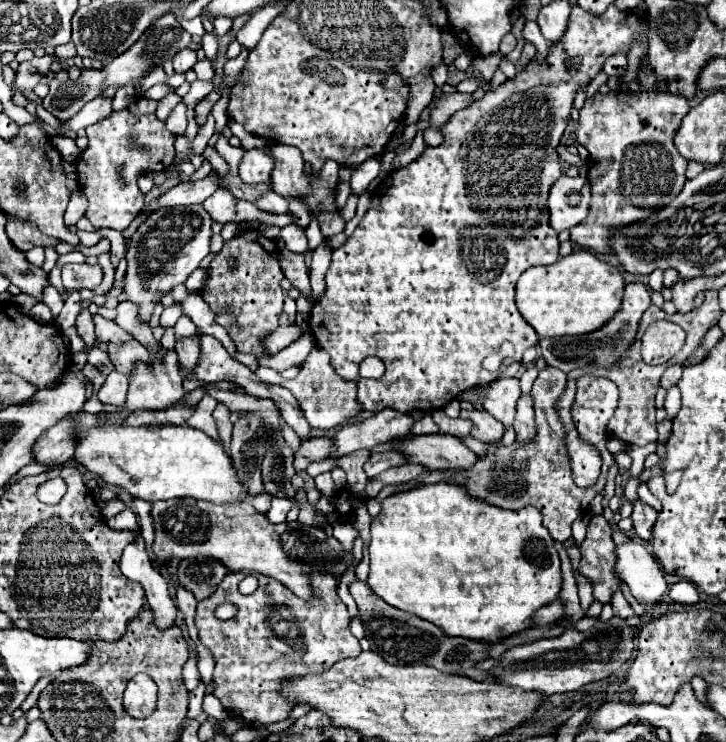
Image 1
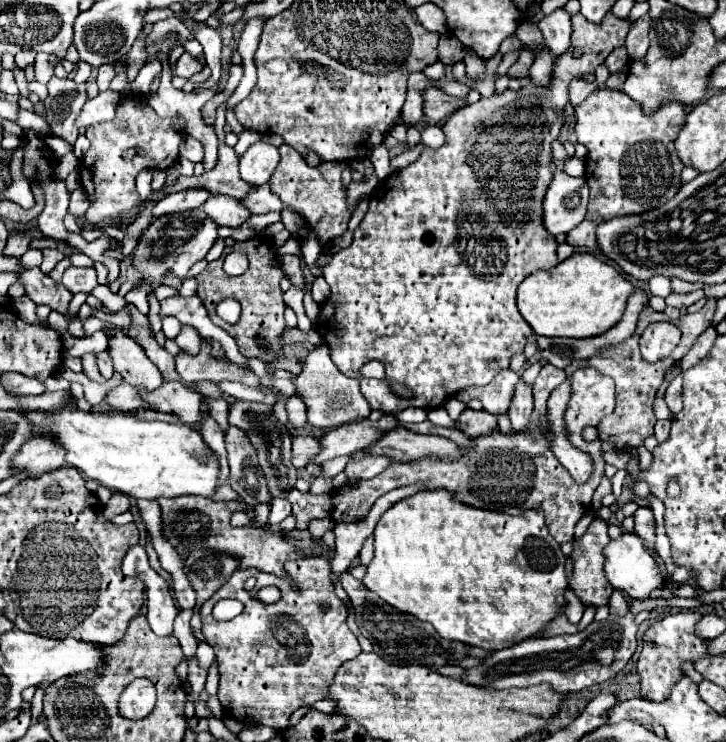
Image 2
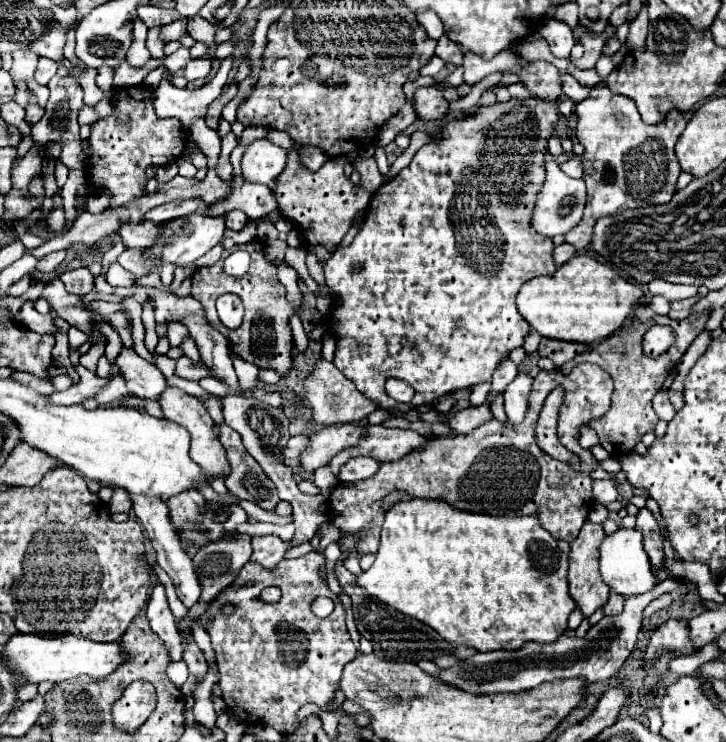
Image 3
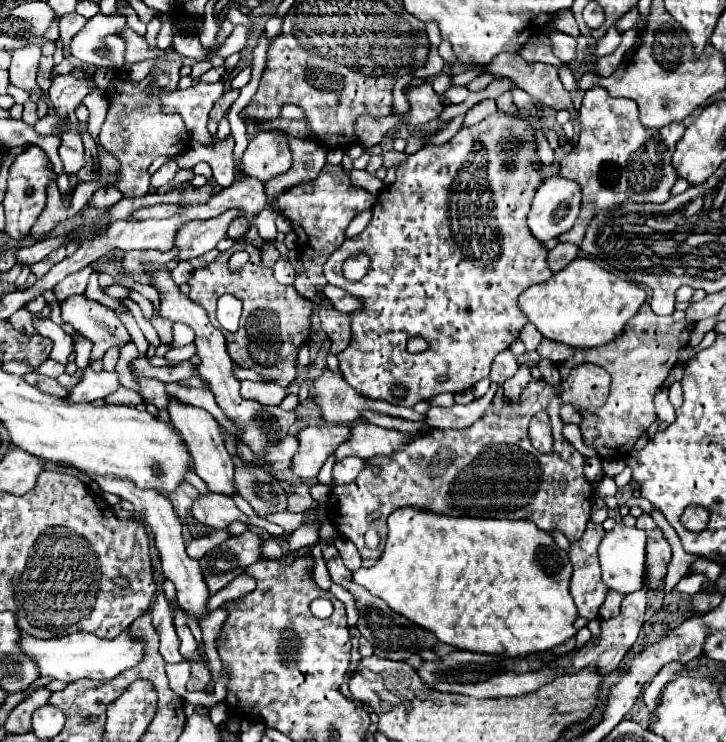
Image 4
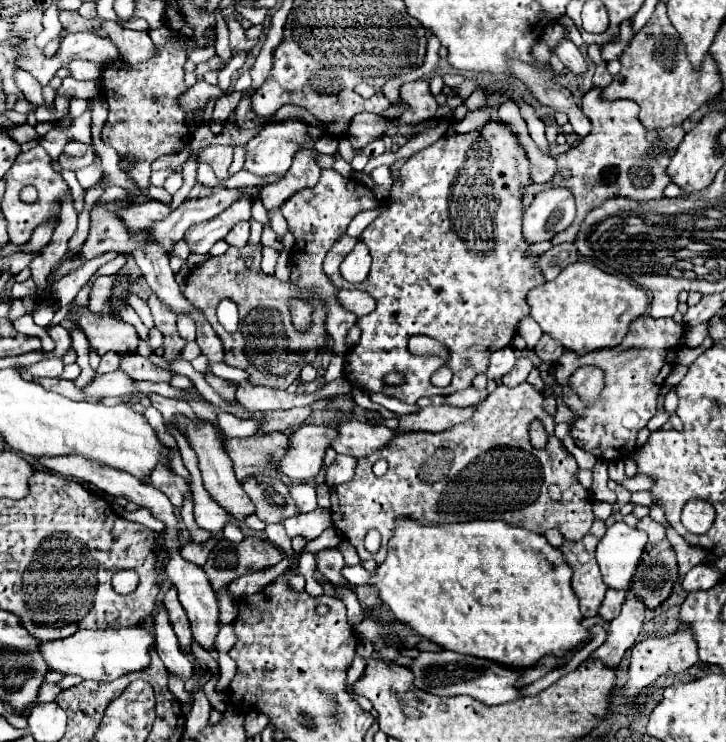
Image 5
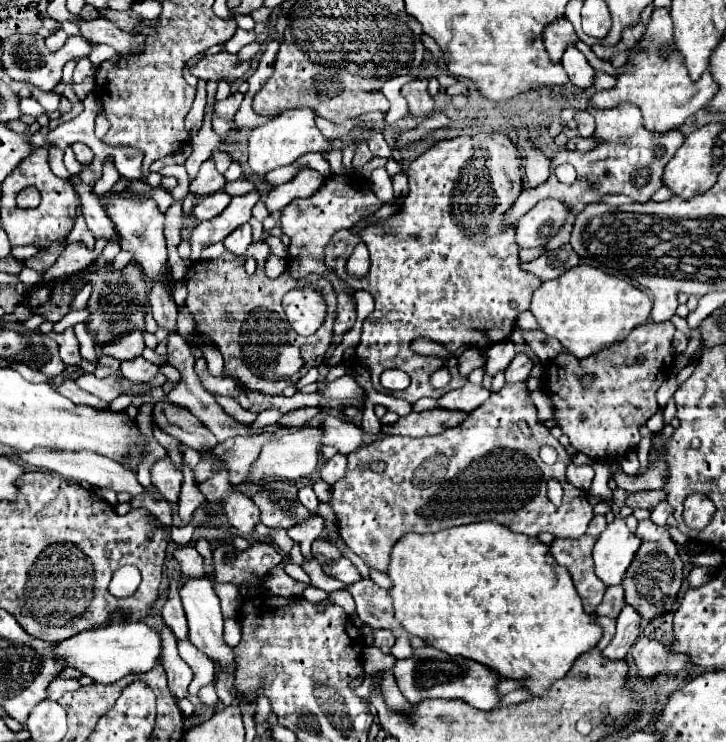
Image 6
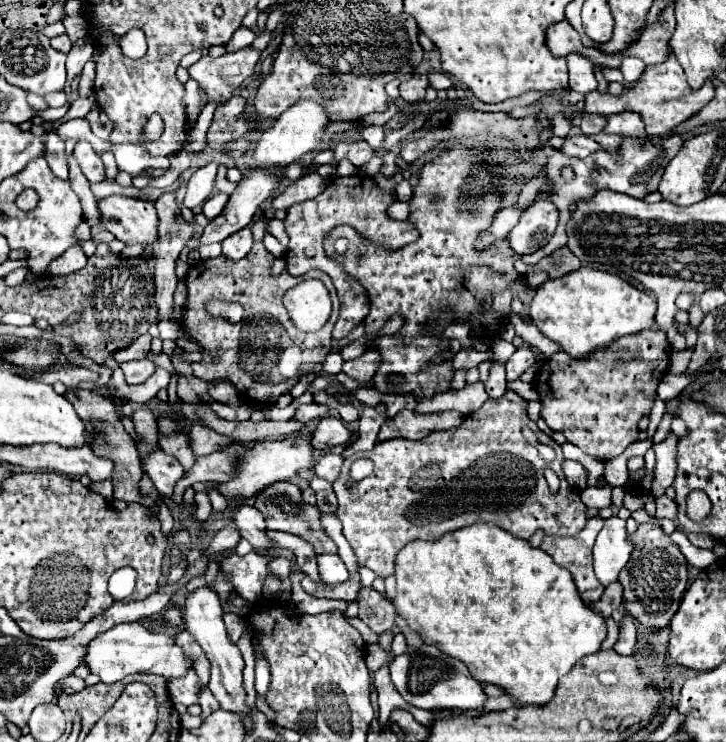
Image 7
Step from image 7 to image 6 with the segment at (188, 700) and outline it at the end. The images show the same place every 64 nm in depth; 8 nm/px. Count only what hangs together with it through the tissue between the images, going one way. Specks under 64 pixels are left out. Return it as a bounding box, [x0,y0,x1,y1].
[160,624,192,698]

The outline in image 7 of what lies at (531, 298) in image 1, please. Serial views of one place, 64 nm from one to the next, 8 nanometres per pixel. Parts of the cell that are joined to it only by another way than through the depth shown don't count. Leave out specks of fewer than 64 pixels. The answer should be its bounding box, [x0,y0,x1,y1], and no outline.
[530,268,656,358]

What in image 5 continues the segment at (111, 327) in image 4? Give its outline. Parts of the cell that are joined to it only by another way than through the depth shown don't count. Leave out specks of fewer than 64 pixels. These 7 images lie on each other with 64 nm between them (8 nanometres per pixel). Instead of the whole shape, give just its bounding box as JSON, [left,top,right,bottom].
[70,306,138,356]

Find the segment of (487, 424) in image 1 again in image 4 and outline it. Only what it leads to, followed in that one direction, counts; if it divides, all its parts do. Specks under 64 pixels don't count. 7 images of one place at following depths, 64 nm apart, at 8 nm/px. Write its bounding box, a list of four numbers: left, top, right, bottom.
[426,384,496,428]

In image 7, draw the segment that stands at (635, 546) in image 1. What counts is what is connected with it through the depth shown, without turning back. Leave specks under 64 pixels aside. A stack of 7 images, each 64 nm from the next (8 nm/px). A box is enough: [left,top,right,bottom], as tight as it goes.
[594,516,634,586]

